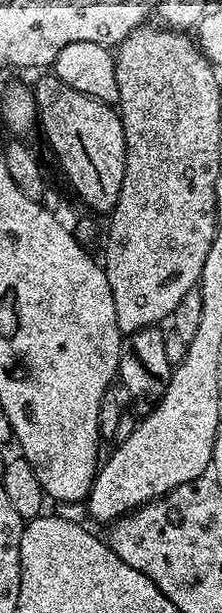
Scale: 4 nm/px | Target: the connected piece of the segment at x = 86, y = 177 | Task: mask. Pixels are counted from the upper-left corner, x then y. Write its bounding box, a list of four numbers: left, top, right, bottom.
[33,72,125,215]

